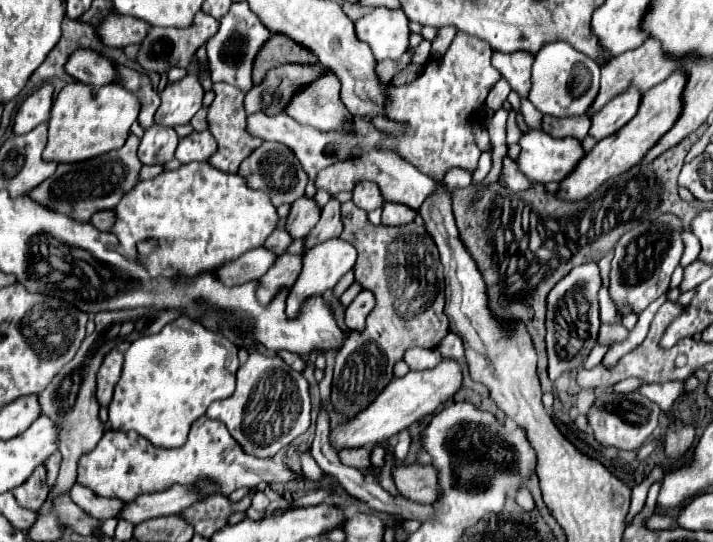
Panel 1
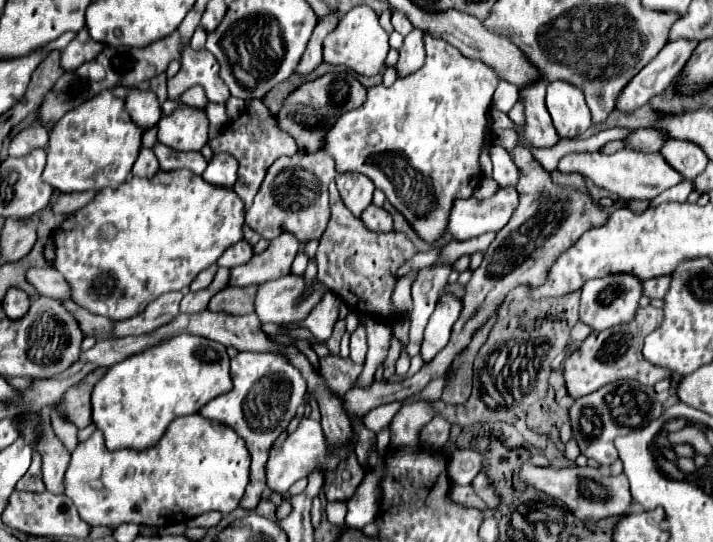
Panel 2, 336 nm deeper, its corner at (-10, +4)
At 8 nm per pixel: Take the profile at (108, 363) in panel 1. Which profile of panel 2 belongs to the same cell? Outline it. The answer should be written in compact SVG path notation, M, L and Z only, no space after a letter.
M99 368L93 370L91 374L87 374L87 378L83 378L83 382L71 386L71 390L67 390L67 394L61 398L61 402L57 404L63 410L63 416L75 424L79 430L91 424L91 390L93 386L103 378L107 370Z

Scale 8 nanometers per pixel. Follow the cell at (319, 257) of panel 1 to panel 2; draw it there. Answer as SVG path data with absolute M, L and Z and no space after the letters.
M287 274L283 278L265 282L257 288L255 314L259 320L271 324L287 324L305 320L313 306L321 300L319 290L311 298L303 298L305 282L303 276Z

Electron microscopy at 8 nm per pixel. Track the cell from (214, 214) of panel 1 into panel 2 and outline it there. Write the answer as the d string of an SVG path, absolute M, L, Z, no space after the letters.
M159 170L153 178L131 176L117 190L97 192L87 206L71 214L51 234L55 248L53 268L71 286L71 300L77 306L121 322L141 314L157 296L189 286L201 270L215 264L229 246L243 238L243 220L243 202L233 190L213 186L189 170Z

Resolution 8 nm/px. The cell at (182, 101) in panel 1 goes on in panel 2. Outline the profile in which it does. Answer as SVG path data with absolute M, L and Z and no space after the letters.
M181 104L173 114L163 116L159 120L157 140L161 144L177 150L177 152L199 152L207 144L207 128L209 128L209 120L207 120L207 116L205 116L203 110Z

